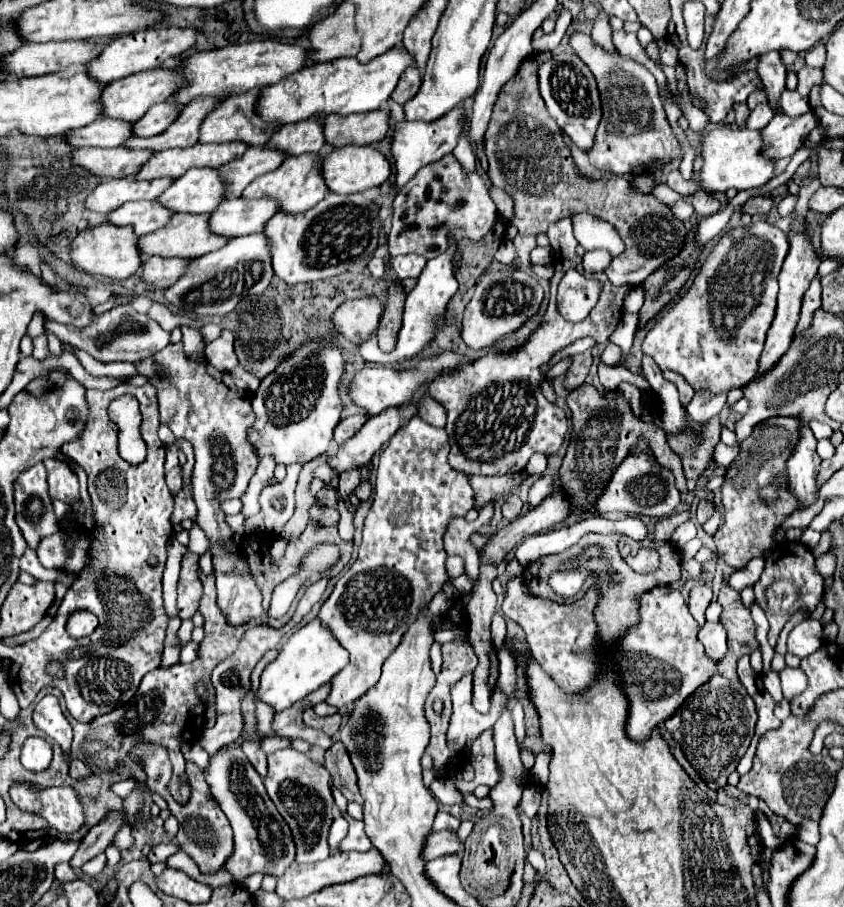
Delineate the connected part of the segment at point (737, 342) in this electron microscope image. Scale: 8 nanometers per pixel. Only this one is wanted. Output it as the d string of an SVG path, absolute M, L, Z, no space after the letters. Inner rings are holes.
M767 221L729 229L715 243L685 295L649 329L643 353L651 355L661 369L681 373L693 389L745 387L757 373L765 335L775 315L777 275L787 251L787 235Z

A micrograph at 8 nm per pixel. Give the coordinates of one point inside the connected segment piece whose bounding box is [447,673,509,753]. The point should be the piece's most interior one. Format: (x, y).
(466, 725)

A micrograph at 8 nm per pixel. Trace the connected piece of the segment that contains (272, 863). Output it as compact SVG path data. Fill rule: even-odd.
M242 749L218 751L211 756L205 779L211 785L211 793L219 801L233 829L235 847L223 869L231 873L239 884L253 873L281 877L281 873L285 873L285 869L295 861L297 847L287 821L275 809L275 803L265 791L261 775L253 769ZM238 752L241 752L241 757Z

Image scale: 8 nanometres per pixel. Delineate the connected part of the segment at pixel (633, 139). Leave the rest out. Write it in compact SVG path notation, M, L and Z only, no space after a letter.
M573 33L569 45L591 69L601 91L603 119L597 129L595 145L589 151L591 165L595 169L609 171L613 177L637 177L653 175L657 167L667 167L677 161L681 145L677 143L667 123L667 115L659 101L655 77L643 65L631 59L625 59L621 55L609 55L599 45L595 45L589 35Z

